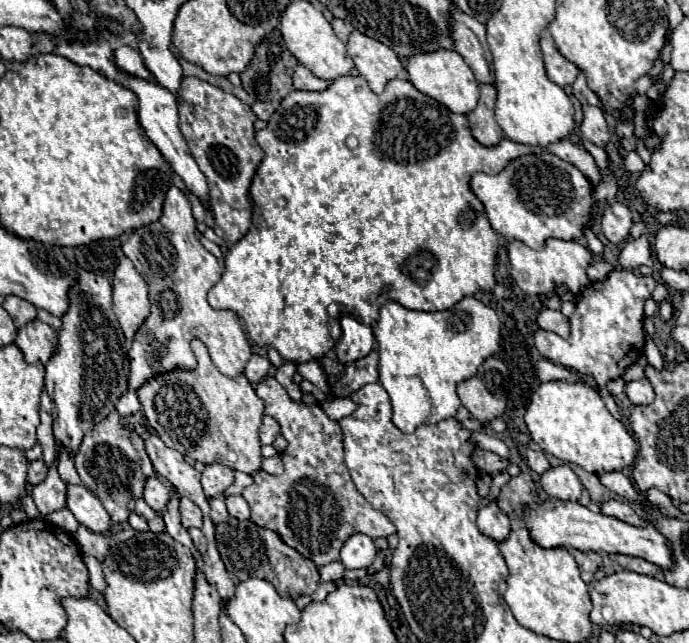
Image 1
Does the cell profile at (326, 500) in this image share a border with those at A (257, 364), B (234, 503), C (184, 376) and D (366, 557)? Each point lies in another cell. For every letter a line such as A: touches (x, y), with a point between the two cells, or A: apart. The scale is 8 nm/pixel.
A: touches (261, 380)
B: touches (247, 505)
C: touches (260, 398)
D: touches (352, 535)

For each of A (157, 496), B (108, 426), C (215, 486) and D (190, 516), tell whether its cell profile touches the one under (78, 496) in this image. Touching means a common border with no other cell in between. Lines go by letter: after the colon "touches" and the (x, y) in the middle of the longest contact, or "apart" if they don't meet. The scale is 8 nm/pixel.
A: apart
B: touches (101, 502)
C: apart
D: apart

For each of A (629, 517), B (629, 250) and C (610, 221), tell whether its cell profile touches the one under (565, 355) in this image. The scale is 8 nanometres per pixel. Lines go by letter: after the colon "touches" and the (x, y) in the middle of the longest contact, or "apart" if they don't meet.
A: apart
B: touches (629, 269)
C: apart

